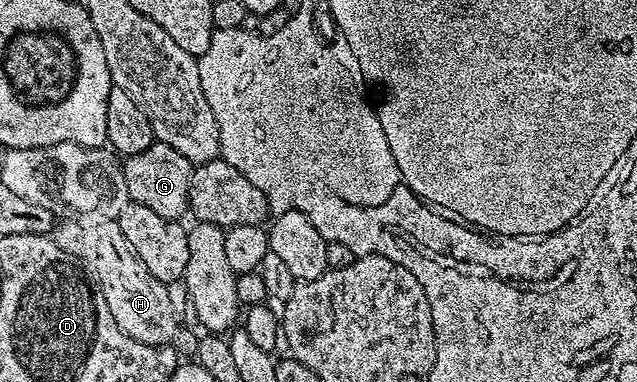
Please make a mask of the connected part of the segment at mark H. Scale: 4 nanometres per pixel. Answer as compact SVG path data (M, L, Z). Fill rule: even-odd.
M116 220L99 223L62 221L54 231L53 239L93 277L98 293L107 302L115 324L125 334L153 347L166 347L173 342L181 322L177 320L177 310L170 294L172 291L168 285L159 282L135 256Z

